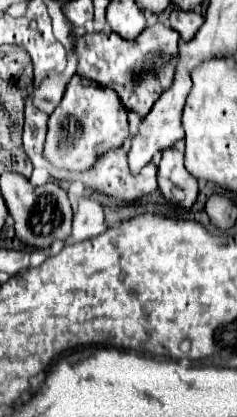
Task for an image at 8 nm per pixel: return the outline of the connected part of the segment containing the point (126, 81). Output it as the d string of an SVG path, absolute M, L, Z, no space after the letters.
M156 23L134 41L124 41L114 31L106 29L100 33L86 33L76 37L76 51L78 51L78 75L96 81L98 85L112 87L126 111L138 111L146 115L158 95L172 79L172 59L178 55L178 41L180 35L174 29Z

